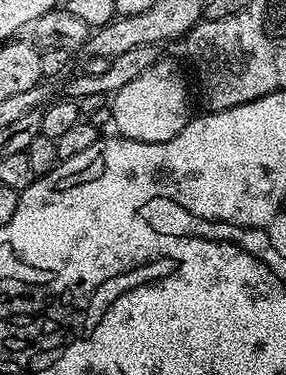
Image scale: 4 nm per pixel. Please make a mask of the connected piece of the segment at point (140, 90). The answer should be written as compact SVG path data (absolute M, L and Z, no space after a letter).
M167 58L157 60L154 66L150 66L150 70L146 70L146 74L138 74L134 82L122 86L122 90L114 93L110 100L111 123L113 125L116 123L115 131L128 140L150 142L151 144L166 142L174 138L174 134L181 132L188 125L189 119L188 84L184 81L184 72L174 61L167 60Z

